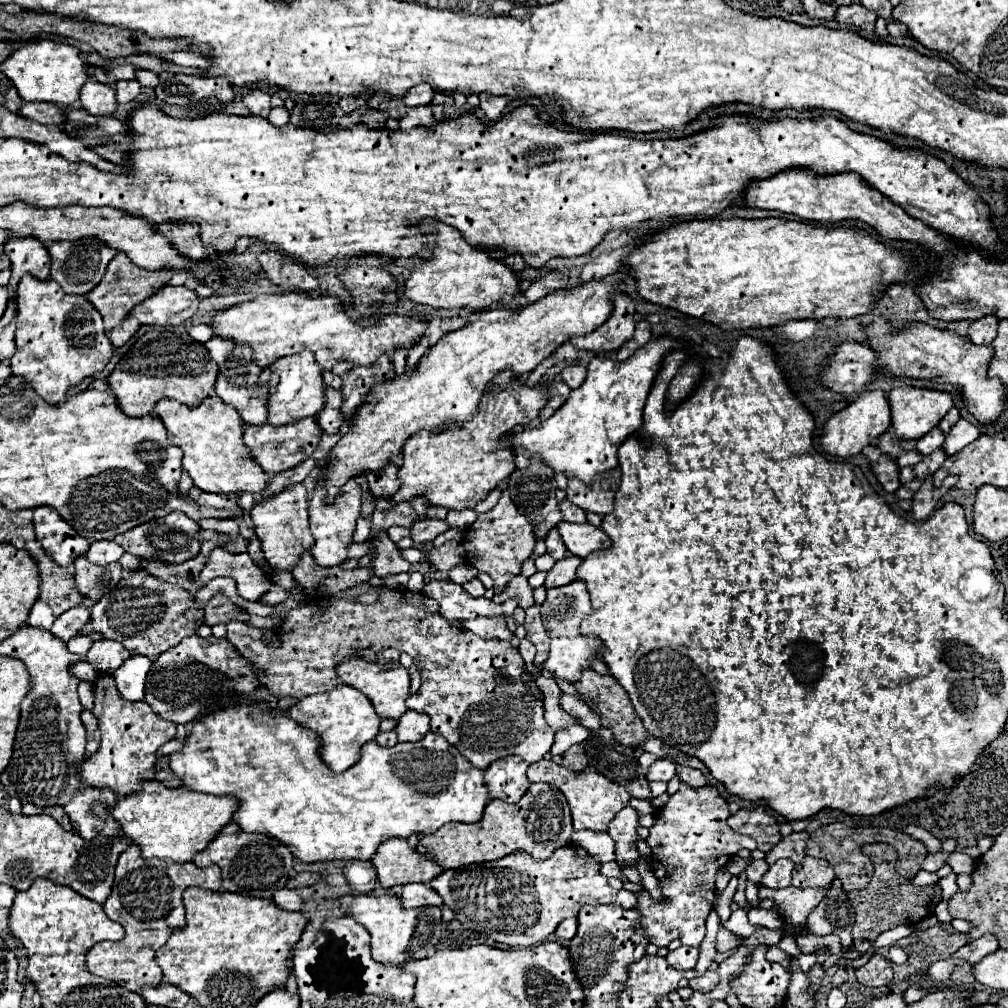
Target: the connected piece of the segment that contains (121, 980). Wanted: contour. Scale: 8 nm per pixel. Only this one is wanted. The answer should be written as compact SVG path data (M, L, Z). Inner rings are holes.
M132 844L128 846L118 860L116 866L116 878L114 878L114 888L110 898L104 902L104 912L120 922L126 930L126 936L122 942L100 942L96 944L88 954L86 954L86 968L88 972L92 972L94 976L102 976L130 992L140 992L144 986L152 986L158 988L162 982L162 970L156 964L156 950L160 946L166 944L166 940L172 936L172 932L176 928L184 928L186 920L184 920L184 904L182 904L182 892L190 886L198 886L198 888L206 888L206 890L218 890L220 888L220 868L216 864L208 866L208 868L198 868L192 862L186 862L184 866L180 864L172 864L168 866L168 862L148 862L142 858L140 854L140 846Z

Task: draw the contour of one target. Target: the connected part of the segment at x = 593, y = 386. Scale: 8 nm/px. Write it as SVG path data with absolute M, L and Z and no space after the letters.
M660 336L644 344L644 348L636 350L624 362L606 356L594 356L584 384L570 392L566 404L562 404L554 416L540 422L540 426L518 432L512 442L522 442L524 450L540 454L552 470L564 470L568 478L580 478L582 482L590 484L594 474L618 466L620 444L628 436L638 434L642 428L642 410L662 368L664 356L680 348L688 350L682 340Z

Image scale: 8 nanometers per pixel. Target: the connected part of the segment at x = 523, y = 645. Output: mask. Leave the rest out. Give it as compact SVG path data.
M520 640L520 648L518 648L518 652L520 652L520 656L522 656L522 660L524 660L524 664L526 664L526 672L528 674L532 674L534 678L540 674L540 668L536 668L534 666L534 654L536 654L536 648L534 648L534 644L530 642L530 640Z

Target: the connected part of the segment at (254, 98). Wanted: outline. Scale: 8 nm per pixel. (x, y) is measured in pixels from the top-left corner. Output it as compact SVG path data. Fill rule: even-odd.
M250 90L246 96L242 96L242 100L244 100L244 104L248 106L248 110L252 114L262 116L262 118L266 118L270 108L272 108L270 106L270 96L266 92L262 92L262 90Z

